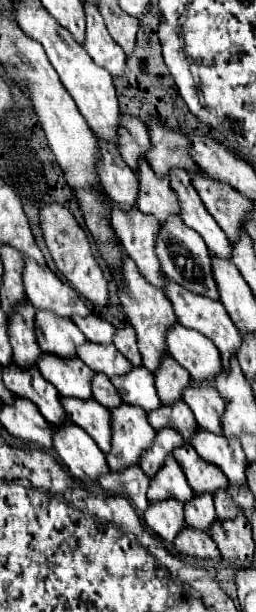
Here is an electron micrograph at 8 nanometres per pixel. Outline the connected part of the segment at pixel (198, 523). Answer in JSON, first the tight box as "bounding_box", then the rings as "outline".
{"bounding_box":[185,495,215,531],"outline":[[[195,495],[189,503],[185,503],[185,523],[195,529],[207,531],[215,521],[213,495]]]}

